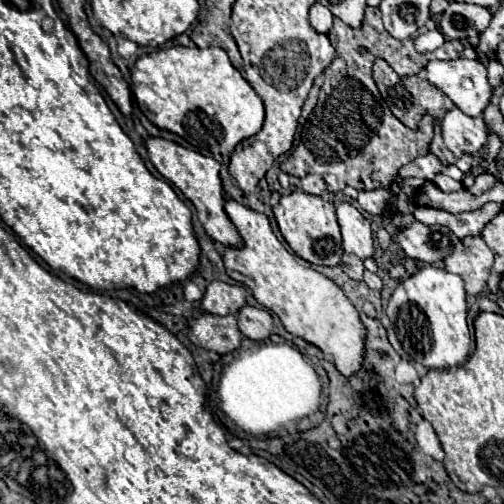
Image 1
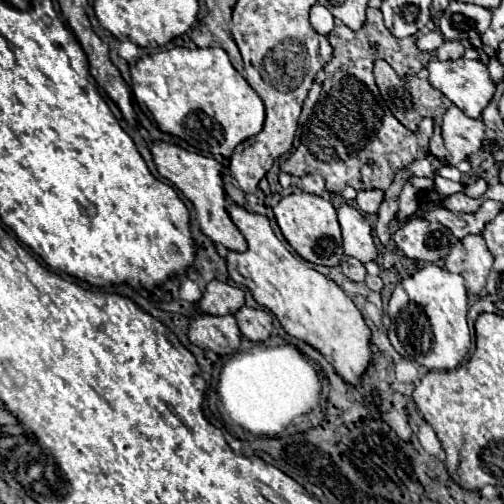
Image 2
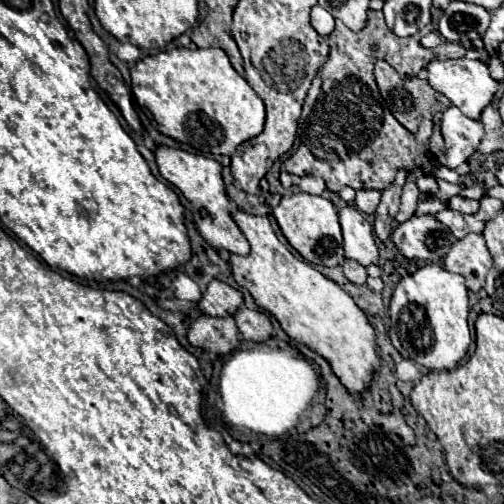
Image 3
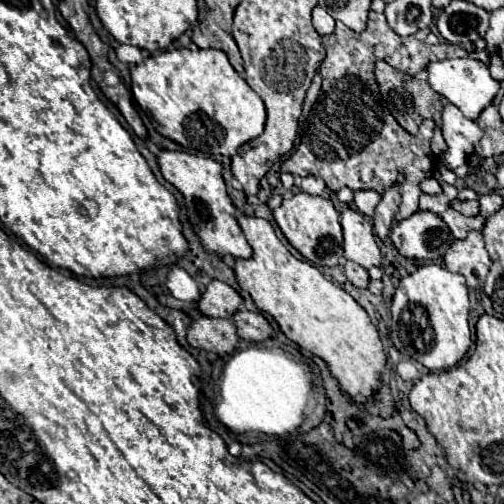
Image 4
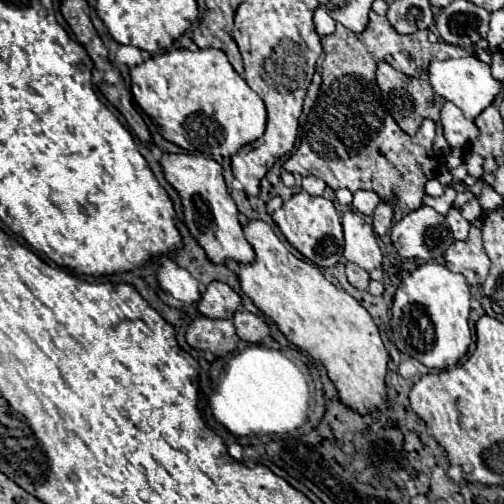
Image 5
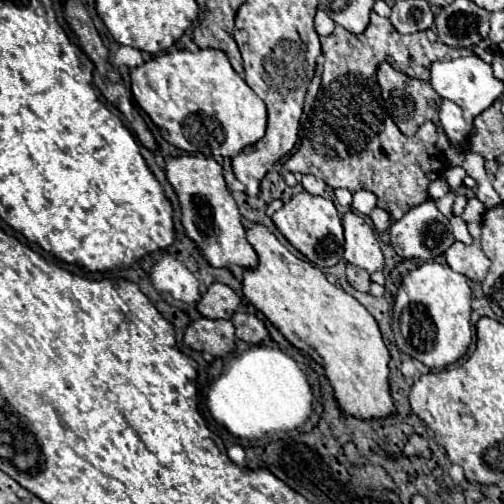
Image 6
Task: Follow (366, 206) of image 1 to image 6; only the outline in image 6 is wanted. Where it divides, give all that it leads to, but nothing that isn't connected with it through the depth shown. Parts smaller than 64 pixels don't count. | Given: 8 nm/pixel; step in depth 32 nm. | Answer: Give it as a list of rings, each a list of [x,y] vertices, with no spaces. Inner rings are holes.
[[[360,190],[354,194],[354,200],[352,200],[352,208],[360,214],[370,214],[374,208],[376,208],[376,196],[368,190]]]

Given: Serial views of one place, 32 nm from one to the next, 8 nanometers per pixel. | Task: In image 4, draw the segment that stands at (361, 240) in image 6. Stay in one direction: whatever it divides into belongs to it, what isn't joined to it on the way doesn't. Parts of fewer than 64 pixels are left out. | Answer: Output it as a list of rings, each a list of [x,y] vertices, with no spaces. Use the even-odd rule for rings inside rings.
[[[346,208],[342,212],[340,224],[344,230],[344,258],[360,264],[366,270],[380,266],[382,254],[376,244],[372,224],[352,208]]]

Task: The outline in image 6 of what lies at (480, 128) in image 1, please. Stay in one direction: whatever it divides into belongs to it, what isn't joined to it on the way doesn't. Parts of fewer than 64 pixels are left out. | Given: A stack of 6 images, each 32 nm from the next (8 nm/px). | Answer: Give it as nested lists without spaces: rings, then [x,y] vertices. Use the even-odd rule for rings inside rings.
[[[442,100],[440,104],[440,124],[450,138],[450,142],[462,142],[468,140],[472,134],[472,126],[464,122],[462,110],[452,100]]]

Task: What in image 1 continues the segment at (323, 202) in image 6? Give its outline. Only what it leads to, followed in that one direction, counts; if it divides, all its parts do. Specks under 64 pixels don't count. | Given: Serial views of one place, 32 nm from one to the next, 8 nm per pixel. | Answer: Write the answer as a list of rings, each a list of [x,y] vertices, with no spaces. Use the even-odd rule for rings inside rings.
[[[308,174],[300,180],[300,190],[294,190],[292,194],[282,196],[280,202],[274,206],[274,216],[280,226],[280,232],[284,240],[290,244],[290,248],[306,262],[338,266],[344,250],[342,250],[342,238],[340,238],[338,222],[336,222],[334,204],[322,200],[320,196],[312,196],[312,194],[322,194],[326,190],[326,184],[320,176]]]

